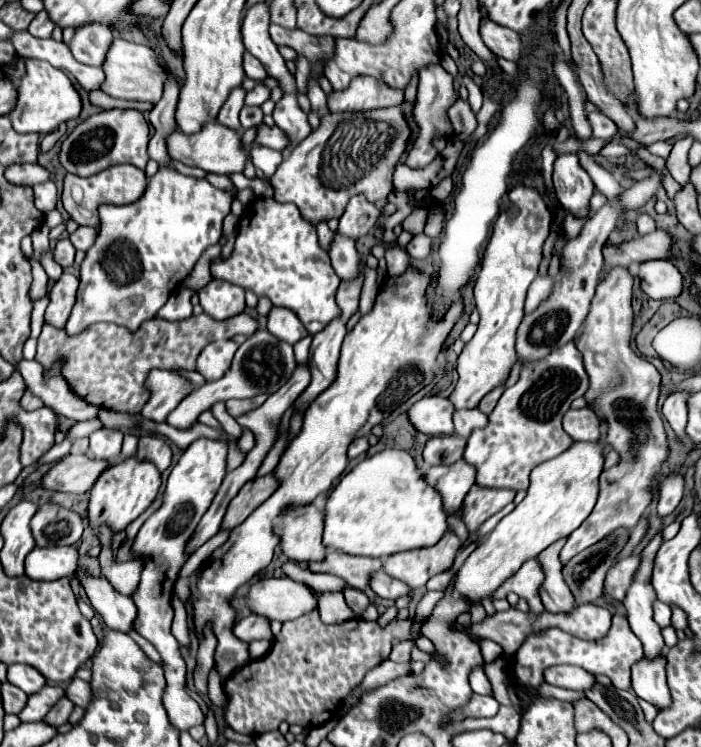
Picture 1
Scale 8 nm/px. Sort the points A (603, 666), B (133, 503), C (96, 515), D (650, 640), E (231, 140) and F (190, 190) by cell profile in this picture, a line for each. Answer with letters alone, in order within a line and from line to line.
A
B C
D
E
F

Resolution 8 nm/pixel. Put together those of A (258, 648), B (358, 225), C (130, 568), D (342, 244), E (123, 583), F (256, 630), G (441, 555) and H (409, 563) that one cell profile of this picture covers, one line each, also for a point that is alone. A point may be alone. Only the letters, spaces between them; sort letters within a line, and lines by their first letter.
A
B
C E
D
F
G H

